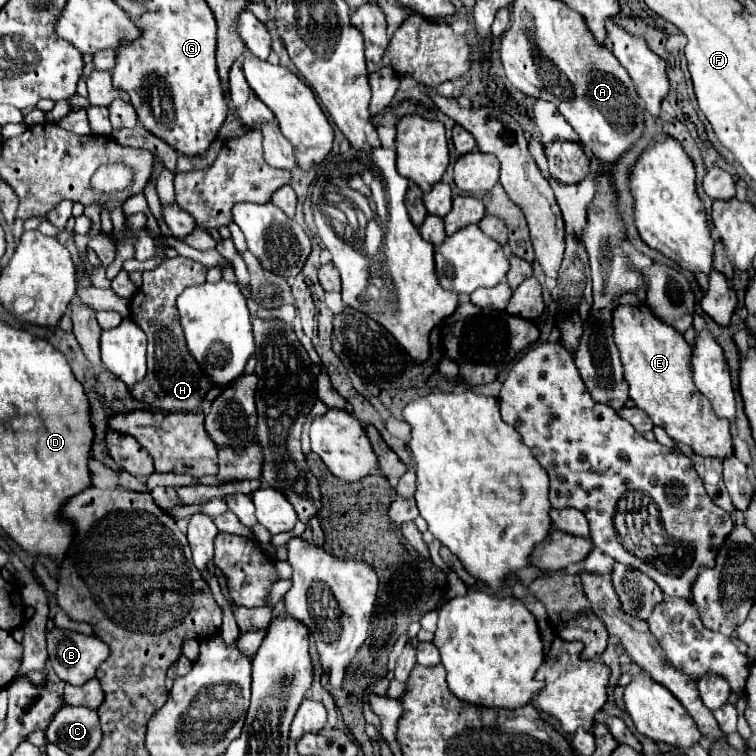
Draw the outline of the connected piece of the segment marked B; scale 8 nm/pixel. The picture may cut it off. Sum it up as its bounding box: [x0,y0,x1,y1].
[48,628,110,684]

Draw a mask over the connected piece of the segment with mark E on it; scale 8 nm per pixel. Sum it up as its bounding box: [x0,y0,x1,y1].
[612,294,732,458]

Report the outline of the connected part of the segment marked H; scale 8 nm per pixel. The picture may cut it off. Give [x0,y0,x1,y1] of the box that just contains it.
[130,256,214,412]

